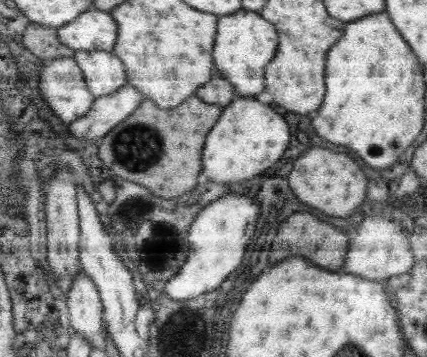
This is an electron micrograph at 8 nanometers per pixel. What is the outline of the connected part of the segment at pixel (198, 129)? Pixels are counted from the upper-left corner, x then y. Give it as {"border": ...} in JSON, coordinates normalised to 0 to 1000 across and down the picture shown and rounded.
{"border":[[[459,266],[445,272],[445,283],[438,280],[424,300],[398,308],[379,305],[358,280],[344,280],[311,325],[267,359],[234,401],[234,417],[239,417],[234,440],[248,451],[248,462],[272,485],[272,493],[340,518],[370,552],[412,557],[454,535],[464,524],[459,518],[478,468],[473,462],[478,395],[525,314],[525,305],[511,294],[478,289],[473,275]]]}

